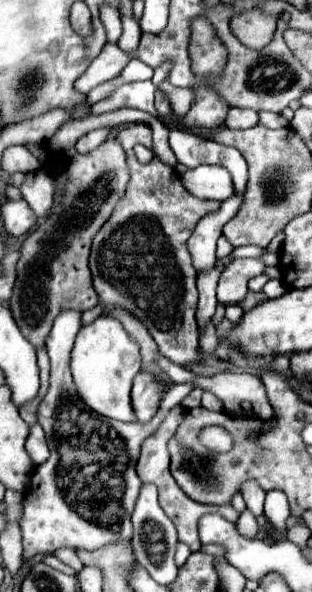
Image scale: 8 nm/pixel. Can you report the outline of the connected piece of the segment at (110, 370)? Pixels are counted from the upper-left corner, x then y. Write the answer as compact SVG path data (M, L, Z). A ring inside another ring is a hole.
M99 316L95 322L83 326L71 350L71 374L77 384L77 396L97 414L121 422L135 422L131 408L131 384L141 366L137 342L123 330L113 316Z

